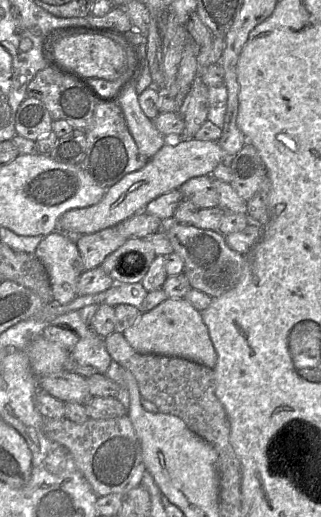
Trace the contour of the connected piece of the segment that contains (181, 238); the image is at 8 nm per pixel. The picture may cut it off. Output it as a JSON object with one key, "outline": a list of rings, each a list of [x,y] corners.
{"outline":[[[174,221],[165,223],[159,231],[166,234],[173,252],[183,260],[183,273],[193,289],[213,299],[222,296],[236,286],[242,275],[244,256],[230,249],[225,241],[225,236],[219,231],[200,229]]]}

